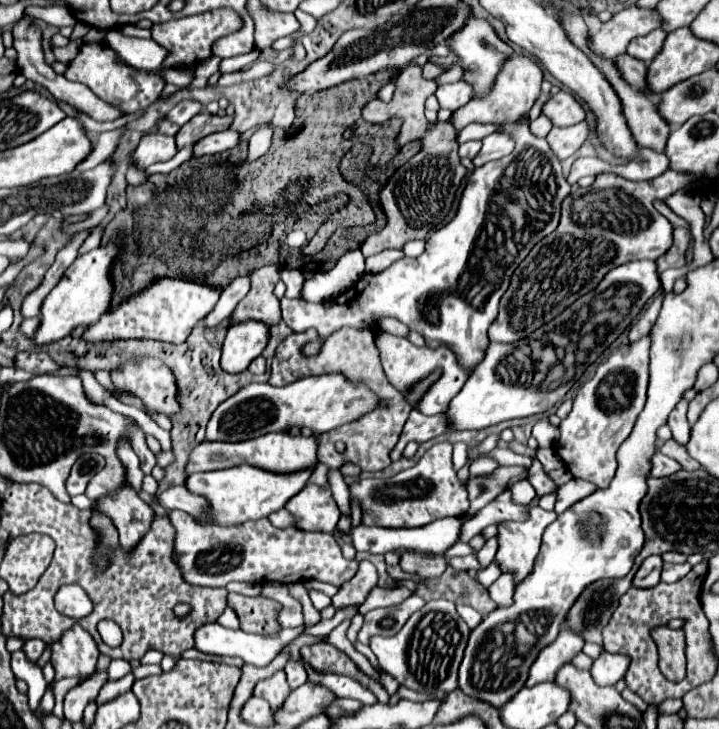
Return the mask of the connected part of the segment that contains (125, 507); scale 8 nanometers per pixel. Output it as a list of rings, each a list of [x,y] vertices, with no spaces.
[[[128,483],[118,497],[106,497],[106,501],[102,501],[102,509],[110,513],[110,519],[120,533],[120,547],[126,553],[142,541],[154,521],[154,509],[144,503]]]

